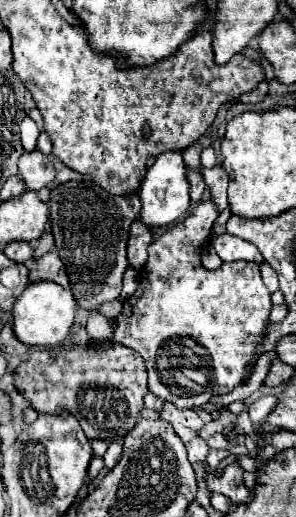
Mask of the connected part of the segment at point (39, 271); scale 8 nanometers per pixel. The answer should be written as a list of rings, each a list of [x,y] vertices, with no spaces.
[[[55,250],[43,254],[41,258],[37,258],[29,270],[29,280],[31,282],[39,282],[39,280],[53,280],[57,284],[61,284],[63,288],[69,288],[69,280],[67,280],[67,270],[63,268],[63,262],[59,260],[59,254]]]

